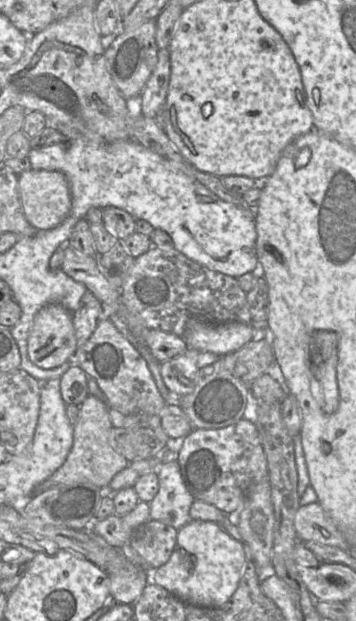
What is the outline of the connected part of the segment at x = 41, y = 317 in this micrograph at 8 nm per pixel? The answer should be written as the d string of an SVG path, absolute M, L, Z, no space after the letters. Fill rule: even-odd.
M48 304L36 314L28 337L28 357L43 369L57 368L67 361L74 364L77 349L72 313L60 304Z

